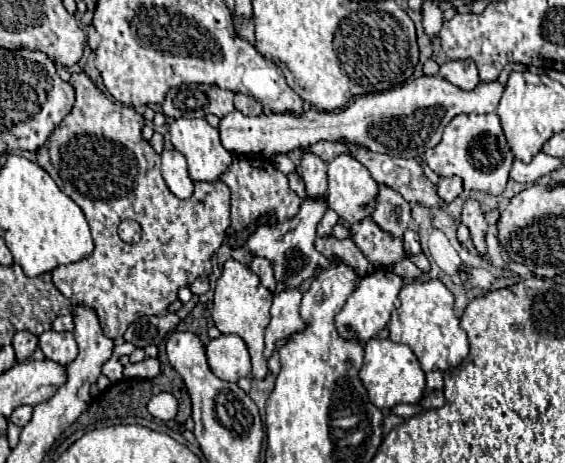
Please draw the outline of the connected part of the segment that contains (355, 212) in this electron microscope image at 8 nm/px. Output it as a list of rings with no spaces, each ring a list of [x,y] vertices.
[[[341,154],[333,162],[329,162],[329,188],[327,188],[327,204],[331,210],[339,214],[349,224],[359,224],[363,218],[369,218],[375,210],[375,200],[379,194],[379,184],[373,180],[371,172],[355,158]]]

